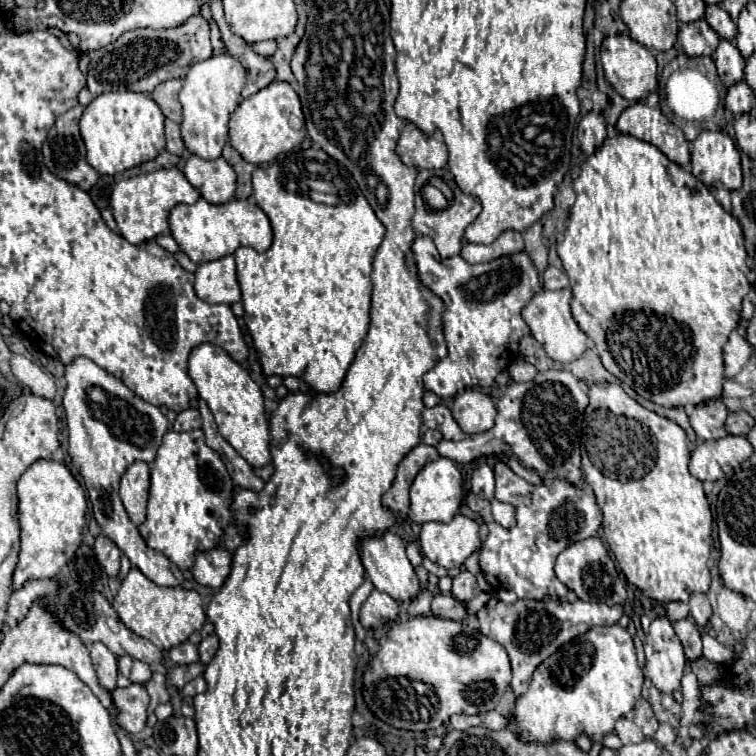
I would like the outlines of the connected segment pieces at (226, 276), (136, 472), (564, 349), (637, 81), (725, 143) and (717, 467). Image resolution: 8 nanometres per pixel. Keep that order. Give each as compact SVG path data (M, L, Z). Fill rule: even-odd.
M225 256L213 262L203 262L195 270L195 292L211 304L235 304L241 300L237 282L235 258Z
M135 462L121 476L121 500L133 524L145 522L149 498L149 464Z
M571 288L565 290L541 290L523 310L523 318L529 324L533 338L543 344L549 358L559 362L573 362L587 350L587 334L579 328L579 324L571 316Z
M609 36L601 46L601 64L609 84L627 100L645 100L657 88L657 62L647 48L627 36Z
M701 132L693 142L691 152L691 172L697 180L705 182L705 186L737 190L741 188L741 152L737 150L735 142L725 132Z
M725 436L721 440L697 444L691 454L689 472L699 480L723 478L723 466L737 466L753 454L753 446L745 436Z

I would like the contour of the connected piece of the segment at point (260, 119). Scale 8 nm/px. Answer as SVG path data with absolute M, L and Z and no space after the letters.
M281 80L271 82L267 88L243 100L229 120L231 146L251 164L271 162L281 152L289 152L301 146L305 134L307 130L305 130L305 118L299 96L289 82L281 82Z

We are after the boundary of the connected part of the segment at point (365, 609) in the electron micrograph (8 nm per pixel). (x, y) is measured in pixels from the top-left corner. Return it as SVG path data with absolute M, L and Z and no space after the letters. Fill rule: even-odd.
M373 590L361 606L359 620L365 628L377 630L377 628L383 628L387 622L393 622L397 614L399 614L397 602L389 594Z

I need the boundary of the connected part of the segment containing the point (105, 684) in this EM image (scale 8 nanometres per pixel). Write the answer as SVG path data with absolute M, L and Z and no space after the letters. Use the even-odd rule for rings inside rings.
M101 642L91 644L89 654L91 654L93 668L97 672L101 688L113 690L115 688L115 678L117 678L117 656L113 652L109 652L109 648Z

